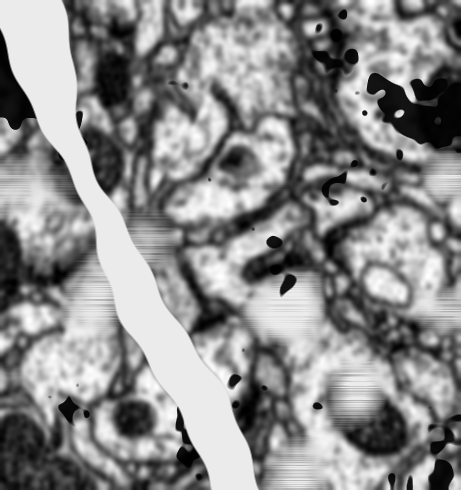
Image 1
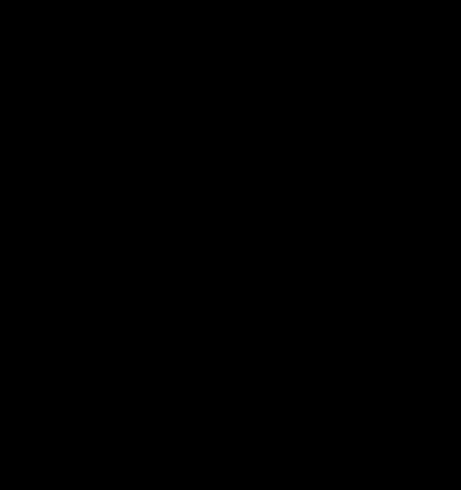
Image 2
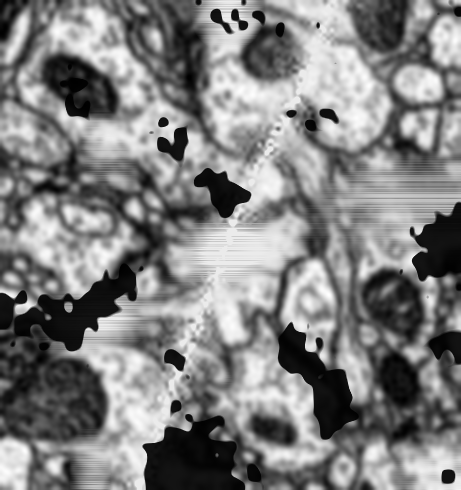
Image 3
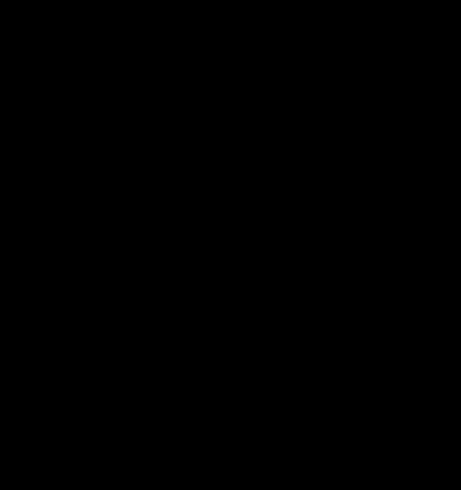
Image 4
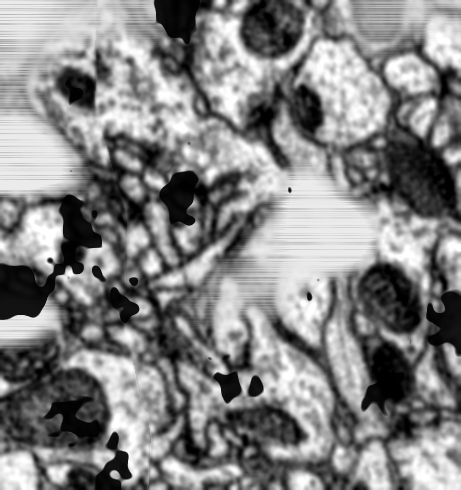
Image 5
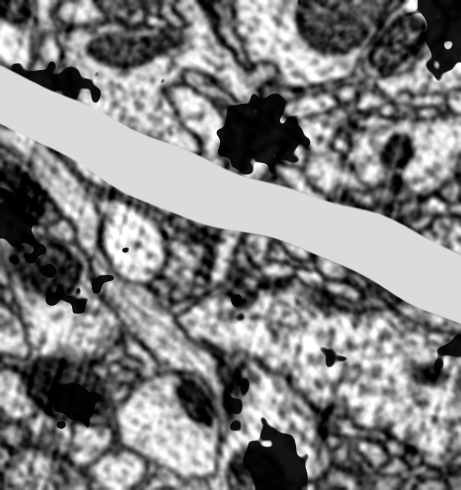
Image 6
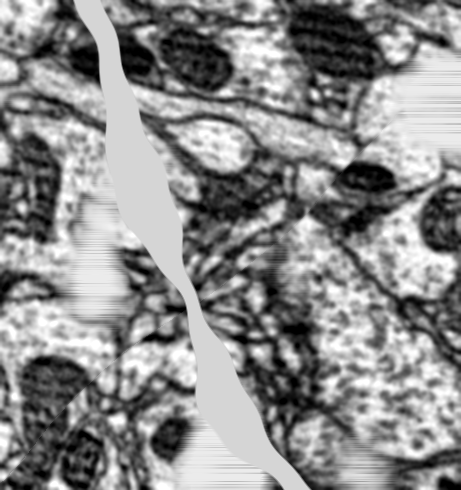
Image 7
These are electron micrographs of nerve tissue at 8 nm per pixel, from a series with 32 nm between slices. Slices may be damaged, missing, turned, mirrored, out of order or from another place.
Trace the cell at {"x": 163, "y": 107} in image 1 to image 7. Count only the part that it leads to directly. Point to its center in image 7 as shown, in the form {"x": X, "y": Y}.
{"x": 221, "y": 145}

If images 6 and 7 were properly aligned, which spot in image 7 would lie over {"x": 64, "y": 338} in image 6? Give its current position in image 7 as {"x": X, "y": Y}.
{"x": 274, "y": 57}

